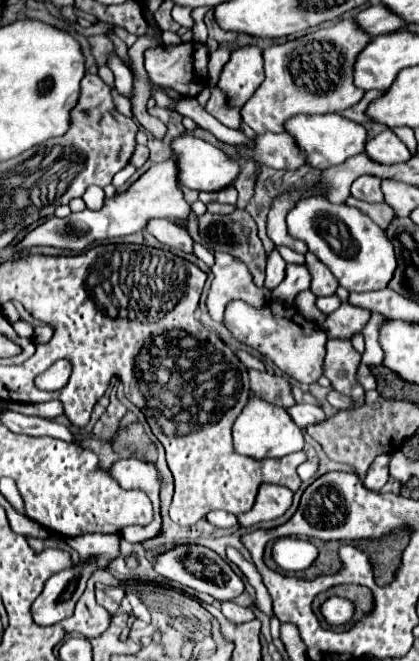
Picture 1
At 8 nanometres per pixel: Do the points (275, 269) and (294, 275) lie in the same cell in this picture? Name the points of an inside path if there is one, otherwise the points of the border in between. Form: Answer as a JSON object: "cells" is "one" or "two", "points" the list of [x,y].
{"cells":"two","points":[[268,293],[277,288],[277,286],[279,286],[279,284],[281,284],[281,282],[285,279],[286,263]]}

